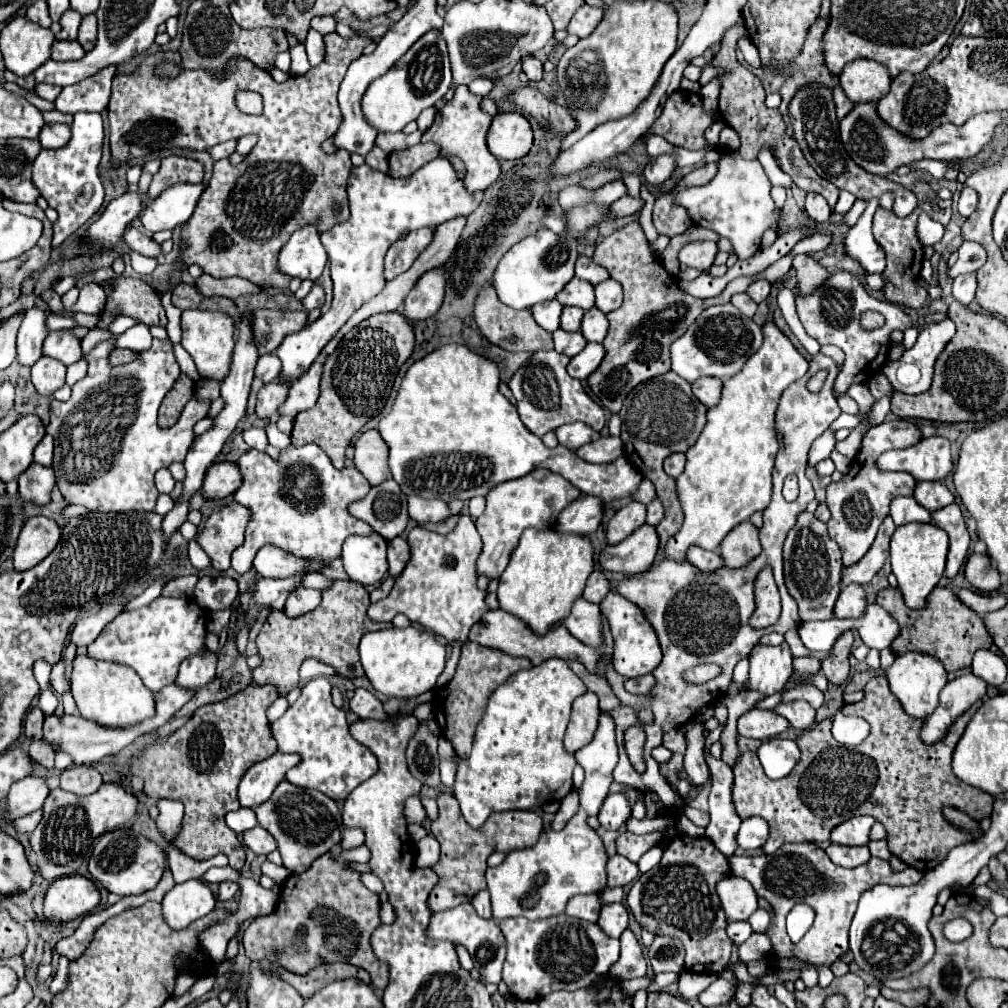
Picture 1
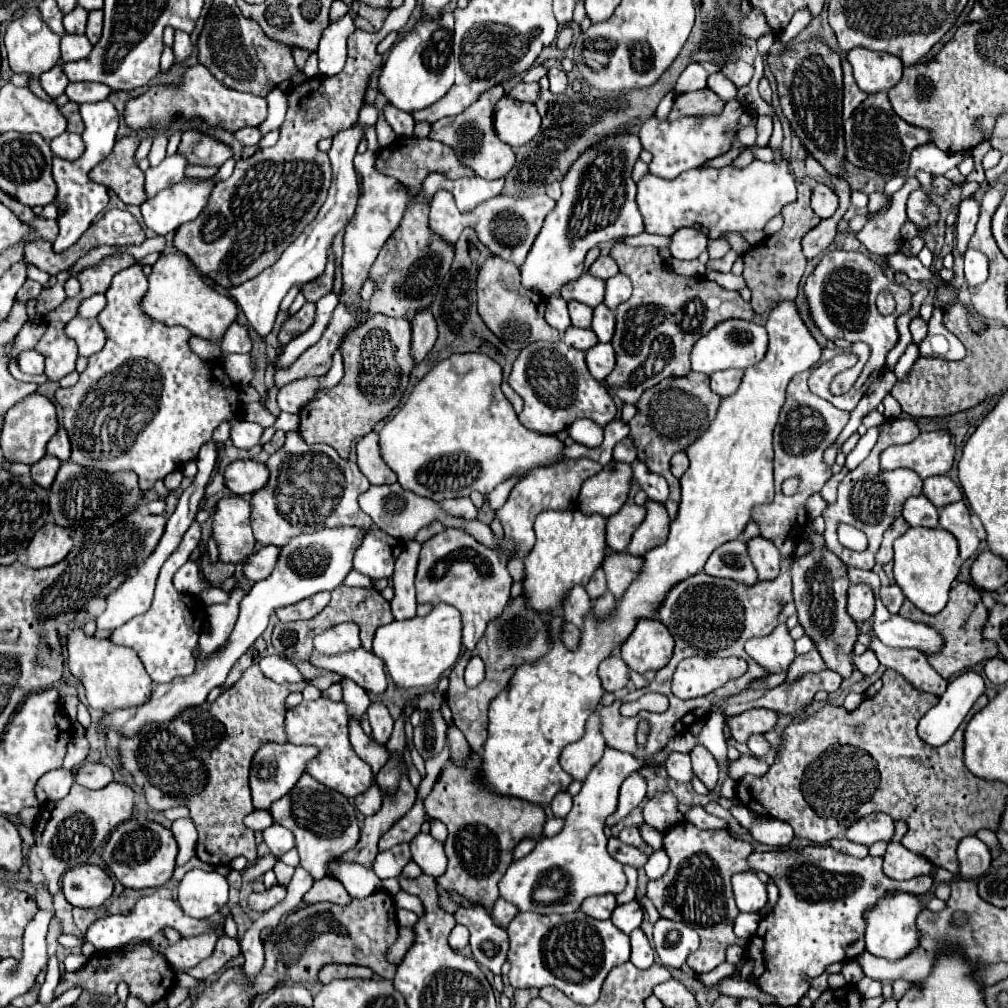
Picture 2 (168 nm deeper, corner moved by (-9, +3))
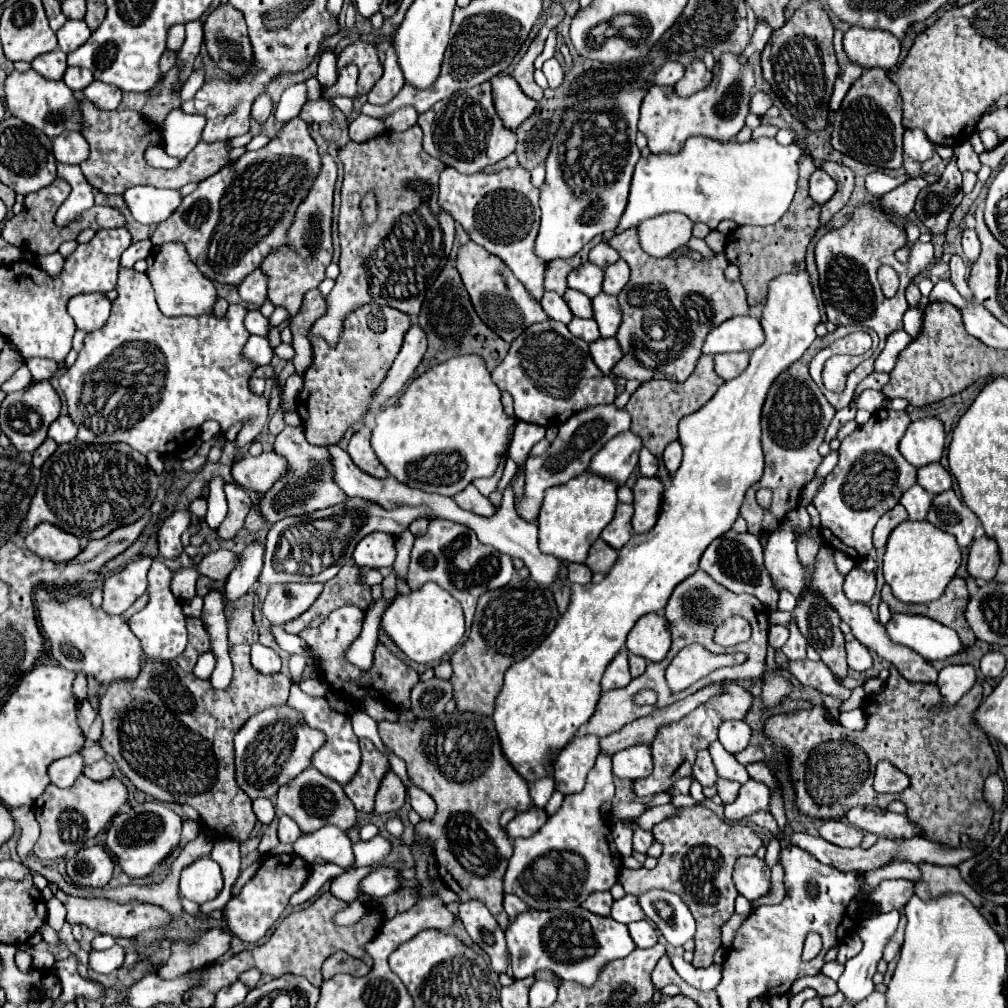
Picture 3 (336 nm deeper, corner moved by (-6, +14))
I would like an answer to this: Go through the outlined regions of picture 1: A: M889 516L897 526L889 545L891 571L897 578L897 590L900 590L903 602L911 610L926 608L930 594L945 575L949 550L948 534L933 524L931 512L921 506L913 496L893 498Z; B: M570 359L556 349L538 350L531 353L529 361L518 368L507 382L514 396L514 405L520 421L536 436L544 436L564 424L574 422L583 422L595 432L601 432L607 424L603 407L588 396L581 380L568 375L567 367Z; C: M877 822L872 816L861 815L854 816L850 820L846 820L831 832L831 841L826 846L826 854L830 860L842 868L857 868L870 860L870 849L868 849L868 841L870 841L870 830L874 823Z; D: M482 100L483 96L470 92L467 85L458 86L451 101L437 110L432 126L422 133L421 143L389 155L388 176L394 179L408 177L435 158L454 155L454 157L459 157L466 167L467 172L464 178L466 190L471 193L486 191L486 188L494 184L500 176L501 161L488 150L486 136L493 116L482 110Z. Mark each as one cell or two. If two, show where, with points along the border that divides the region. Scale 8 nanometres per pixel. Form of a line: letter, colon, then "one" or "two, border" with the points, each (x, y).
A: two, border (931, 522), (909, 522), (897, 527)
B: one
C: two, border (831, 842), (851, 846), (866, 845)
D: two, border (421, 143), (434, 142), (444, 155)

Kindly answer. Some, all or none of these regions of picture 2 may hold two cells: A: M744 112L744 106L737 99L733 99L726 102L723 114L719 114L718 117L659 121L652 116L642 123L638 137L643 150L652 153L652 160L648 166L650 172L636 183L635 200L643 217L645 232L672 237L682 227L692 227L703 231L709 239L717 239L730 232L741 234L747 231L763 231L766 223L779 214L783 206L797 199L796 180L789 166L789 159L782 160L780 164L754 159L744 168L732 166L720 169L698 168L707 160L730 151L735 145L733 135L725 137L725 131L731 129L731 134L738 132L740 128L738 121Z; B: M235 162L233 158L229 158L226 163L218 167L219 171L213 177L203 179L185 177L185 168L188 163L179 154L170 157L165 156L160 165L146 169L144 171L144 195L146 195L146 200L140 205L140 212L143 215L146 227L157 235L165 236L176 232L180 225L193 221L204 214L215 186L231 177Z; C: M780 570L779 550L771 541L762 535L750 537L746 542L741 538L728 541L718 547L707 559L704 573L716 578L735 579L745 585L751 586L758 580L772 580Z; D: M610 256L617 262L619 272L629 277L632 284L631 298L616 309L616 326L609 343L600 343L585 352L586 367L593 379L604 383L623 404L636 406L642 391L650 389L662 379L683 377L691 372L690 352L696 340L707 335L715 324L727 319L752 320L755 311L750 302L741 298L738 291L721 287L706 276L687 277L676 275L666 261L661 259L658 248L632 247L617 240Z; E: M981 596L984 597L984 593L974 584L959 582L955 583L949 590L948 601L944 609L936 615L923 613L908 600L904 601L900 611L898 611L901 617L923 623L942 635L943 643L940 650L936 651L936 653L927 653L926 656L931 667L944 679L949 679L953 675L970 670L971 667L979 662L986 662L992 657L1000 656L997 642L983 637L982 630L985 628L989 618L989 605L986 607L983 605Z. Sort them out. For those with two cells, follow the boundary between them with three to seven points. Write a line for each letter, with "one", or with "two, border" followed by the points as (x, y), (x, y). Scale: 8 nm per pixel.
A: two, border (697, 168), (691, 168), (670, 179), (650, 173)
B: two, border (184, 178), (170, 186), (166, 186), (154, 197), (146, 200)
C: two, border (746, 542), (745, 548), (758, 579)
D: two, border (610, 341), (615, 356), (614, 367), (606, 375), (603, 382)
E: one

